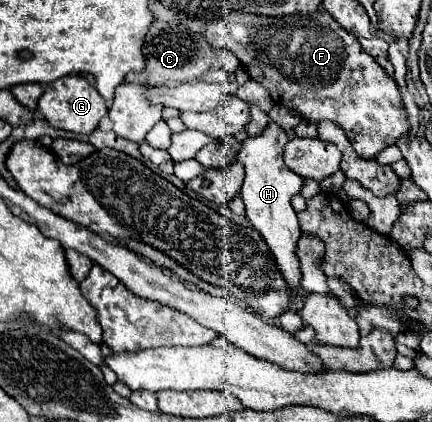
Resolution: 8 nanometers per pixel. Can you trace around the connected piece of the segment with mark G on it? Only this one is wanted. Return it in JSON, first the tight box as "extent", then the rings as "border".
{"extent":[39,76,107,134],"border":[[[65,76],[45,86],[45,92],[39,100],[39,112],[53,128],[69,130],[75,134],[91,134],[99,120],[107,114],[107,104],[95,86],[89,84],[83,76]]]}

